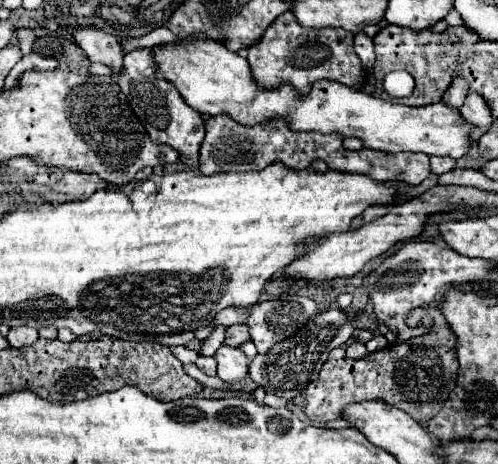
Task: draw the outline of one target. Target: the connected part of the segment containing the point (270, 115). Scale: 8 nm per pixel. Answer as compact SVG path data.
M206 37L182 39L174 45L164 43L158 45L154 53L160 77L172 81L192 109L210 117L228 115L242 125L282 119L292 131L318 131L358 137L364 147L386 153L420 151L426 155L460 159L470 149L470 125L460 117L458 109L446 107L442 101L424 107L406 107L326 79L316 81L306 95L300 95L288 83L264 89L252 77L246 57L228 51L220 41Z

